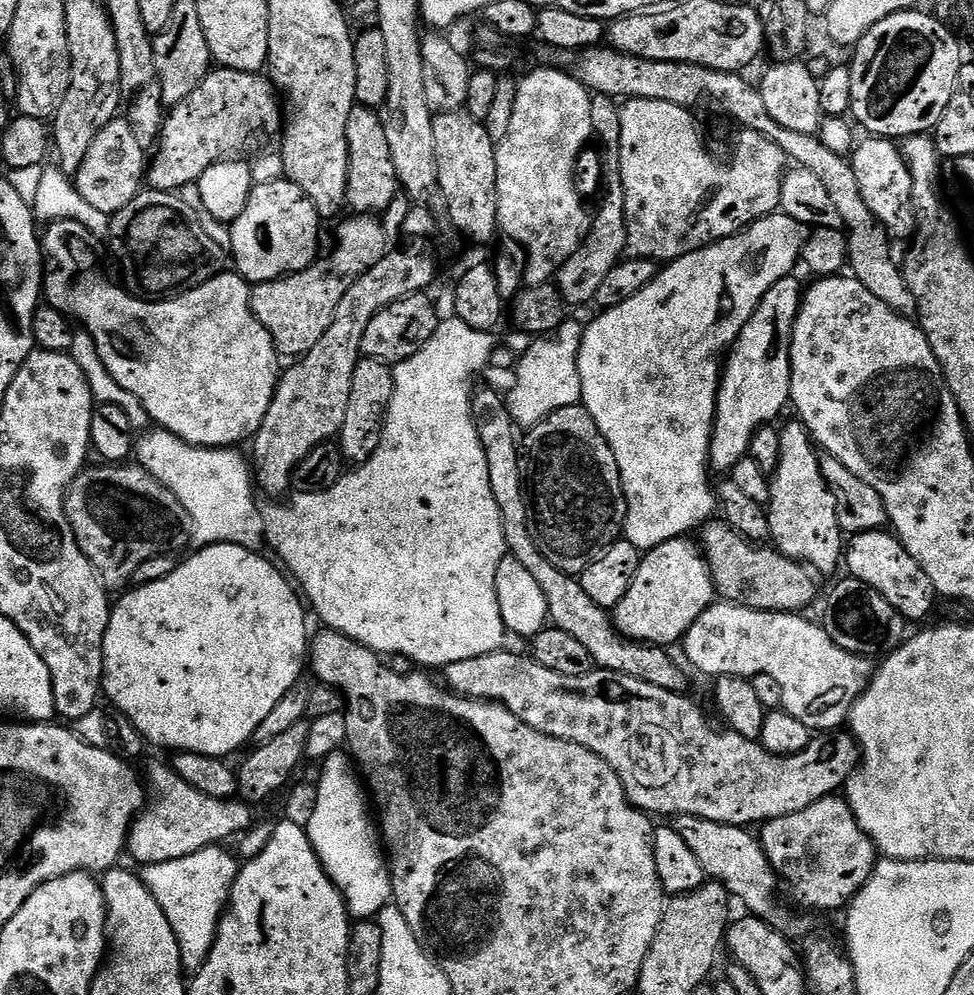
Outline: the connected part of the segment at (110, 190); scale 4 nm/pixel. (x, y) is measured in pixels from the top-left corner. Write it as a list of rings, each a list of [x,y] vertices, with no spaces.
[[[123,118],[111,120],[102,126],[102,130],[98,130],[98,138],[90,144],[90,150],[74,177],[78,194],[110,218],[130,206],[130,202],[142,191],[145,180],[146,149],[134,139],[134,130],[130,130],[128,121]]]

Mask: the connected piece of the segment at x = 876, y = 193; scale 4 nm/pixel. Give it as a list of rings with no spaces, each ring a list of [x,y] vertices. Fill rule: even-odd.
[[[869,135],[855,145],[850,153],[854,178],[858,178],[858,190],[862,190],[862,198],[866,206],[870,206],[872,213],[879,218],[880,223],[888,229],[889,237],[893,241],[904,240],[916,235],[916,206],[912,191],[914,182],[904,160],[903,151],[896,148],[891,139]]]

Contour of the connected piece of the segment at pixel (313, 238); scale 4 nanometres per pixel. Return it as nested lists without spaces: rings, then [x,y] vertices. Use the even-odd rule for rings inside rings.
[[[283,178],[255,185],[249,194],[246,208],[230,224],[230,251],[236,259],[235,271],[249,285],[255,286],[281,280],[291,272],[308,268],[316,263],[321,251],[320,224],[322,217],[316,212],[316,207],[291,180]]]

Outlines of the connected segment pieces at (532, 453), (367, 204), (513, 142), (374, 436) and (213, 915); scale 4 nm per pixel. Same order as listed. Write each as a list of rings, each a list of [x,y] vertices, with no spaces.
[[[580,404],[566,406],[550,414],[541,424],[527,429],[520,444],[520,473],[525,489],[530,490],[528,505],[528,529],[534,538],[534,546],[558,570],[579,574],[584,567],[604,553],[612,543],[621,539],[624,519],[627,518],[627,500],[624,497],[618,462],[614,462],[614,450],[598,430],[594,418]]]
[[[375,108],[350,110],[350,119],[346,122],[346,142],[348,143],[348,203],[347,207],[356,214],[382,214],[398,198],[401,191],[400,179],[394,170],[394,158],[390,158],[390,146],[386,142],[386,130],[381,113]]]
[[[537,66],[529,76],[519,77],[516,85],[516,101],[514,102],[514,118],[510,118],[510,134],[496,144],[496,200],[498,201],[498,228],[501,233],[509,236],[509,241],[515,242],[523,249],[526,263],[524,266],[523,283],[528,286],[549,283],[556,273],[583,244],[585,236],[590,231],[590,212],[584,209],[580,196],[576,193],[576,159],[584,148],[584,143],[593,139],[594,133],[590,122],[590,102],[592,96],[571,71]]]
[[[361,358],[354,366],[354,383],[350,386],[350,402],[346,406],[346,422],[338,437],[341,456],[349,465],[359,466],[378,450],[382,442],[384,420],[388,416],[390,398],[394,398],[392,368],[380,360]]]
[[[224,846],[203,848],[186,858],[146,864],[142,868],[144,885],[154,894],[154,902],[162,906],[162,914],[166,914],[166,922],[170,922],[170,930],[174,930],[174,938],[180,943],[181,965],[188,970],[198,969],[206,962],[216,941],[216,925],[228,907],[238,860],[226,849]]]

